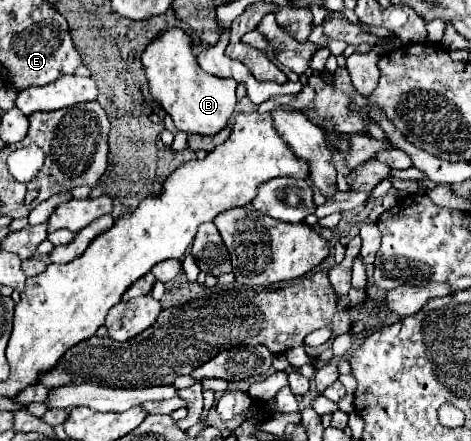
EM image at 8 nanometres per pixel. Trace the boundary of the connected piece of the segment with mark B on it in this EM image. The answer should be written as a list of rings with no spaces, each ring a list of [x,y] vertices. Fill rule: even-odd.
[[[168,28],[164,34],[152,42],[142,54],[142,64],[150,82],[150,92],[162,104],[162,108],[172,116],[178,130],[186,134],[214,136],[226,128],[230,116],[236,108],[236,80],[218,78],[202,72],[192,52],[192,40],[180,28]]]

